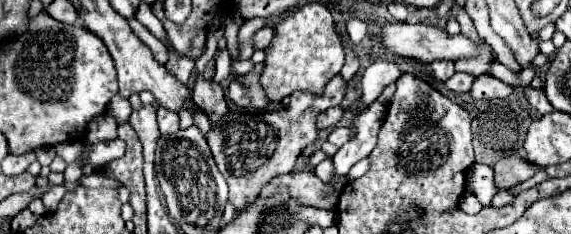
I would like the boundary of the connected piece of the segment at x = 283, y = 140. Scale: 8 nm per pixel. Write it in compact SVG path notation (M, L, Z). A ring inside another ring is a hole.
M335 76L327 88L323 96L313 96L309 92L295 92L291 96L291 106L287 110L263 110L263 112L243 112L241 108L237 110L229 110L227 116L223 116L221 124L211 124L211 130L207 132L207 144L211 148L211 154L217 162L219 172L225 176L227 184L229 184L229 202L235 204L235 208L243 208L245 204L253 202L261 188L273 178L273 176L281 176L281 174L289 174L297 162L297 158L301 156L301 152L315 142L315 138L319 136L319 130L315 126L315 118L317 114L325 112L331 106L339 106L341 100L345 98L345 90L347 90L347 82L341 76Z

